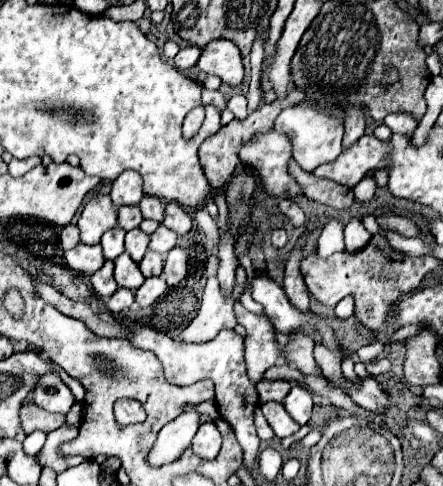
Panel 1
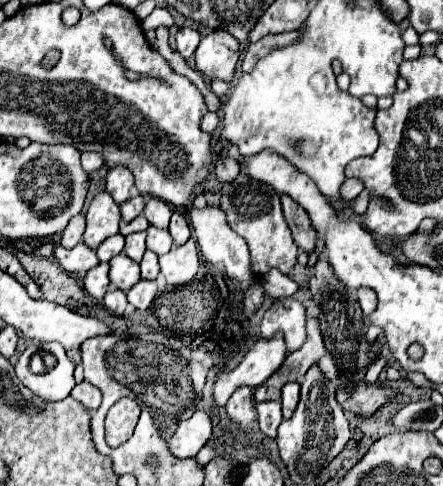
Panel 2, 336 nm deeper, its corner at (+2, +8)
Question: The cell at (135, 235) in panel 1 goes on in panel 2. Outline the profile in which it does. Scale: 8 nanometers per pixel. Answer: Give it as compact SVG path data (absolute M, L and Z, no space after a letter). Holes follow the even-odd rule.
M136 232L136 234L128 234L126 236L126 246L124 246L124 254L128 258L132 258L134 262L140 262L142 260L142 254L146 250L146 234L144 232Z

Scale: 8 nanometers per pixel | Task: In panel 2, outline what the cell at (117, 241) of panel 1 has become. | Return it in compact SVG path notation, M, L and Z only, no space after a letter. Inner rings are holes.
M114 234L114 236L110 236L108 240L104 240L104 242L98 246L96 254L98 254L100 262L108 262L110 258L118 256L122 250L124 250L124 236L122 236L122 234Z

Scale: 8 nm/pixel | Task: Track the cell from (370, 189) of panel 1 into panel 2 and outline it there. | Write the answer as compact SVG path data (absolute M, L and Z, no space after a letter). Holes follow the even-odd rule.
M348 178L340 190L342 190L340 194L342 194L346 200L352 200L352 198L356 198L356 196L364 190L364 186L362 186L362 182L356 180L356 178Z

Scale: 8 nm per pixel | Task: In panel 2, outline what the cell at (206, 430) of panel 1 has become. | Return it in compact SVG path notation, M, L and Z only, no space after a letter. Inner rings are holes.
M198 410L192 414L192 418L178 422L176 432L168 440L168 448L176 458L194 458L208 442L210 434L212 424L208 414Z

